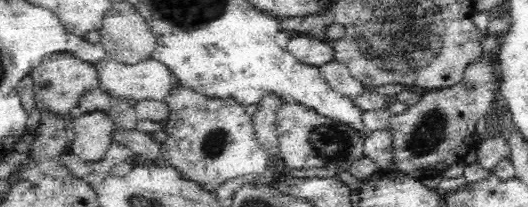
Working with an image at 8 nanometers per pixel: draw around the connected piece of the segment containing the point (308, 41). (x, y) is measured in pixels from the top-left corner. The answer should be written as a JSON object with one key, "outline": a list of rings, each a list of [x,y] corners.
{"outline":[[[295,34],[288,42],[286,50],[309,66],[322,67],[335,61],[336,47],[328,40],[320,40],[313,36]]]}

